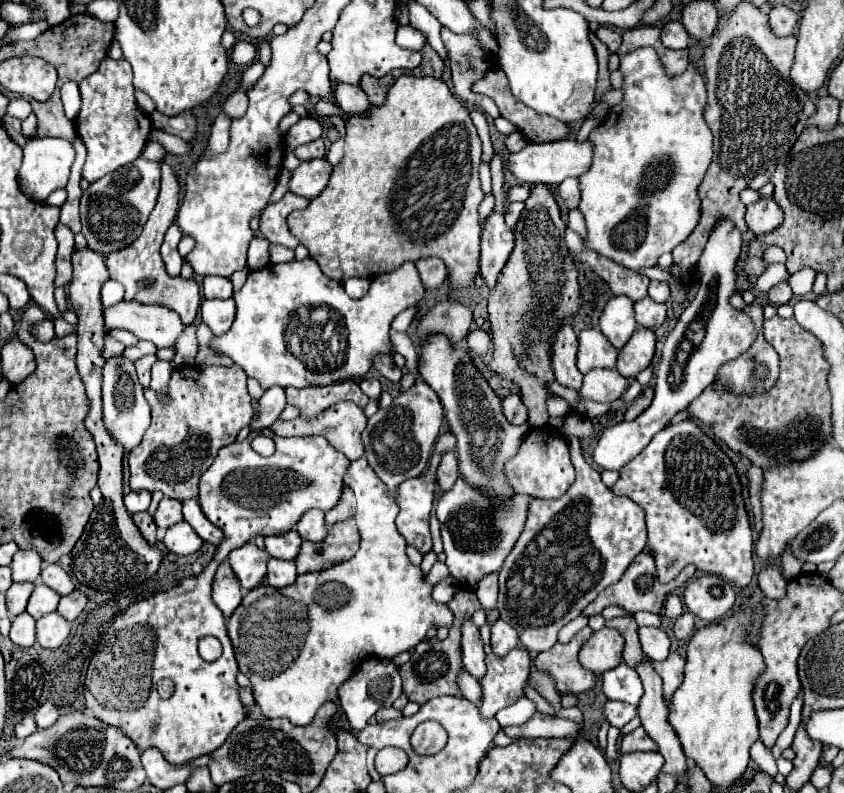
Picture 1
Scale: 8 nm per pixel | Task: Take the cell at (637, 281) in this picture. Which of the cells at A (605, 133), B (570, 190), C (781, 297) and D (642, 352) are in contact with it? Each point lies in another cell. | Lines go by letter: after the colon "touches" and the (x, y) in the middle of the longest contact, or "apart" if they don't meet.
A: touches (610, 259)
B: apart
C: apart
D: apart

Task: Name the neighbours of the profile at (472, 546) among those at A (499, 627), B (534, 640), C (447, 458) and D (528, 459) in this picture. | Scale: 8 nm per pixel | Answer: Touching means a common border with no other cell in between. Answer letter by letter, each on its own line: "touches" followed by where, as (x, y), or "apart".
A: apart
B: touches (518, 535)
C: touches (452, 485)
D: touches (524, 494)

